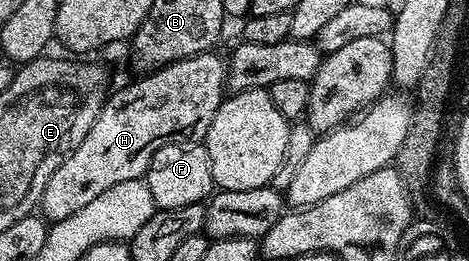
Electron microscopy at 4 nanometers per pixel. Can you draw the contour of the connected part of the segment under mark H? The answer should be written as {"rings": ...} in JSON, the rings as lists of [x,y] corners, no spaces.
{"rings":[[[214,54],[193,55],[191,59],[170,63],[167,67],[143,74],[138,77],[142,79],[120,88],[115,95],[113,92],[102,104],[102,112],[96,117],[92,129],[88,129],[84,141],[80,141],[78,148],[66,157],[46,182],[40,200],[41,214],[50,223],[59,223],[64,217],[72,217],[76,209],[84,209],[84,205],[100,197],[104,189],[112,189],[112,185],[120,185],[120,181],[143,178],[150,167],[152,157],[161,147],[167,147],[170,143],[201,140],[212,125],[212,117],[216,117],[228,87],[227,64],[223,56],[221,59]]]}

